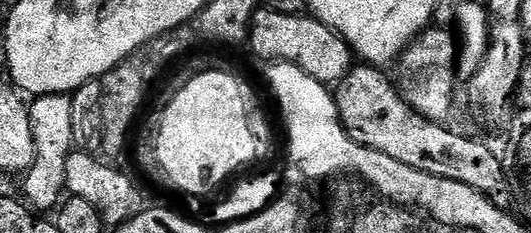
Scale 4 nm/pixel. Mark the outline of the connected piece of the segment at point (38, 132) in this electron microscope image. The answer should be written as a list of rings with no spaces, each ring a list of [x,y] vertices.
[[[45,94],[36,97],[29,107],[32,134],[35,136],[37,146],[37,159],[26,173],[25,194],[29,198],[28,203],[34,209],[52,211],[62,201],[66,191],[66,166],[77,144],[73,102],[68,95]]]

